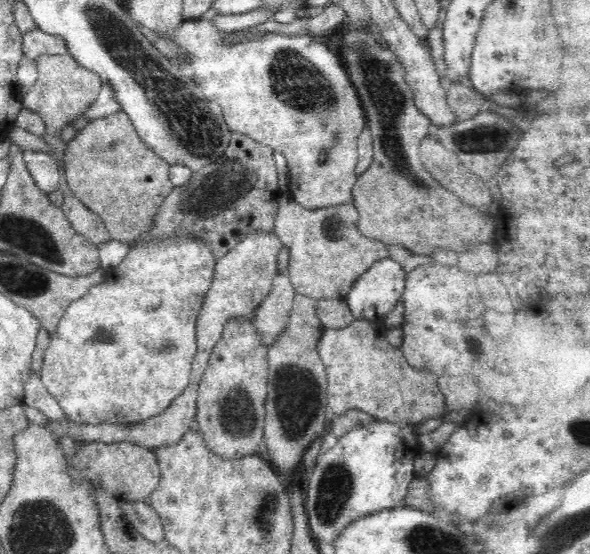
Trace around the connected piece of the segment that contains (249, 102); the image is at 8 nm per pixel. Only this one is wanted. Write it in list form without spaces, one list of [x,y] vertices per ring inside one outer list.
[[[199,20],[192,22],[184,22],[184,24],[175,33],[157,33],[160,38],[168,39],[179,45],[190,54],[191,69],[194,82],[197,83],[209,100],[214,100],[221,106],[225,122],[228,124],[229,130],[239,132],[240,134],[249,136],[249,138],[259,142],[260,144],[269,145],[274,150],[279,150],[285,155],[286,165],[290,177],[290,183],[287,190],[294,198],[297,204],[303,208],[317,209],[335,206],[337,204],[352,202],[352,188],[358,179],[357,171],[357,138],[359,134],[364,132],[366,127],[365,111],[361,108],[357,91],[351,84],[351,79],[347,76],[345,68],[341,66],[339,56],[327,48],[325,44],[317,42],[311,36],[286,36],[285,34],[261,34],[255,40],[247,40],[247,42],[230,42],[230,36],[227,32],[222,32],[215,27],[213,20]]]

